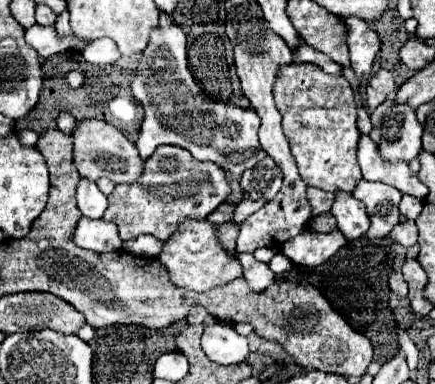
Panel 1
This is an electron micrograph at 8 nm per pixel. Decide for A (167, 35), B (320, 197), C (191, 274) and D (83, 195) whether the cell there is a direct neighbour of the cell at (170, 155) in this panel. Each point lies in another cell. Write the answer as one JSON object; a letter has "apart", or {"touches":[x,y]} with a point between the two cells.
{"A":{"touches":[189,152]},"B":"apart","C":{"touches":[180,224]},"D":{"touches":[106,208]}}

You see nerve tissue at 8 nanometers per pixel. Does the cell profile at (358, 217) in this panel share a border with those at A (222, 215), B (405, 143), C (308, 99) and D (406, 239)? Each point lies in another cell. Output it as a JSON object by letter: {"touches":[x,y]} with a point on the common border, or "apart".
{"A":"apart","B":"apart","C":{"touches":[342,190]},"D":"apart"}

